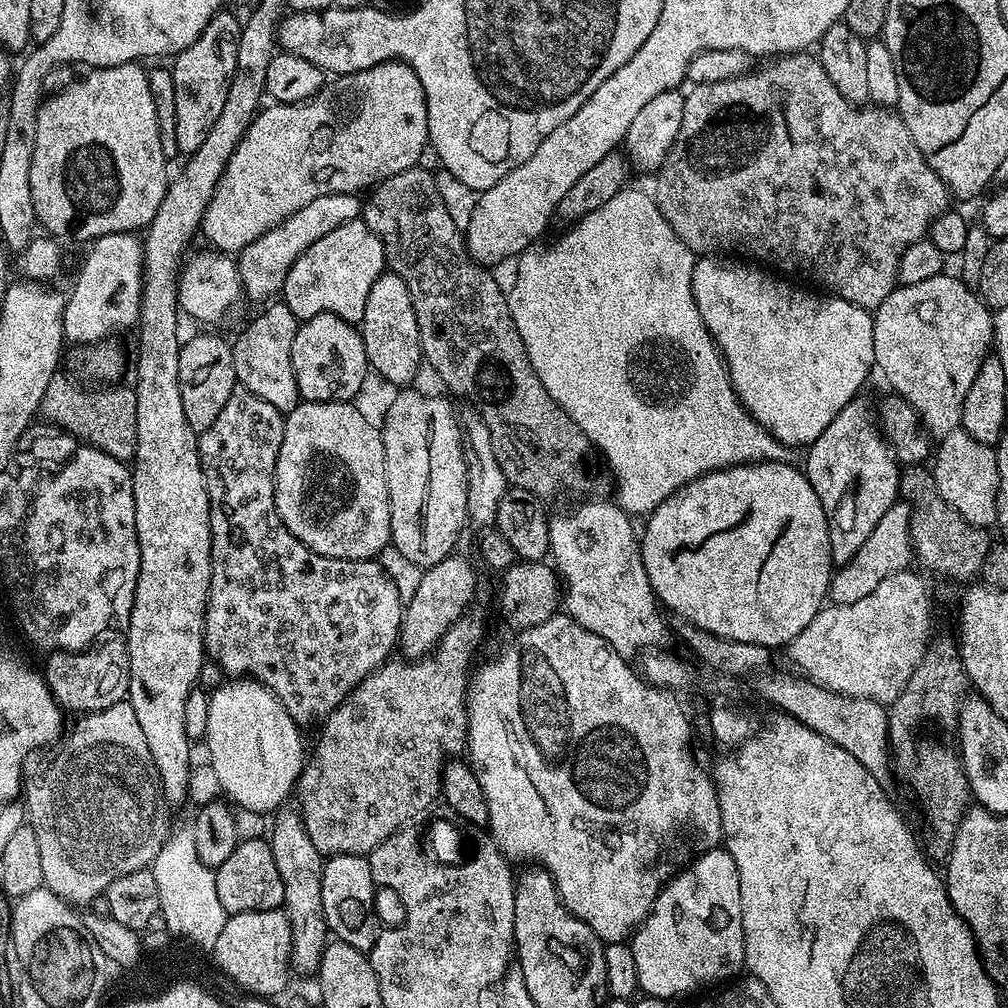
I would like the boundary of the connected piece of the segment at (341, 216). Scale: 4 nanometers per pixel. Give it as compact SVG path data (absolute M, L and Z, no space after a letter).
M335 192L322 194L322 198L314 198L314 202L306 202L302 210L290 214L278 226L266 230L254 242L250 242L238 253L240 281L244 287L244 296L252 300L267 301L281 291L286 282L286 274L290 266L311 244L330 230L338 230L338 226L346 226L346 222L361 219L362 200L355 192Z

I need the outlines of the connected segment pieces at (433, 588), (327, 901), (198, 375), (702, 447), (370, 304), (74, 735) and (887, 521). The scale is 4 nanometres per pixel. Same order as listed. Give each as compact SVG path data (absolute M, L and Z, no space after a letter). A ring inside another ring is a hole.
M453 554L442 558L434 566L424 569L422 582L418 582L418 590L414 598L404 605L404 620L400 623L400 639L398 648L407 659L419 660L420 657L433 652L438 642L469 611L468 603L476 596L476 572L472 564L464 556Z
M329 856L325 859L322 870L322 910L326 914L329 933L335 939L346 942L365 954L372 951L378 931L378 925L376 925L376 892L378 893L378 885L372 879L372 871L367 856Z
M192 336L181 343L178 354L178 390L182 394L182 411L186 414L186 422L190 422L194 431L199 434L208 429L237 386L234 354L229 341L224 341L220 336Z
M631 190L619 192L614 194L614 198L610 198L610 202L606 202L606 206L581 216L569 228L572 229L562 233L549 248L533 246L528 251L520 253L515 261L516 281L513 282L512 289L509 287L506 292L508 309L514 318L514 326L518 326L518 334L522 334L522 342L526 346L530 366L534 366L534 374L538 374L550 398L554 398L554 402L562 406L566 414L570 414L577 428L588 437L589 445L595 451L597 448L604 455L605 462L612 467L612 476L616 479L615 503L633 517L644 518L679 488L694 482L699 476L705 476L707 472L761 461L783 461L784 452L786 453L785 445L774 439L742 406L730 382L724 357L716 347L710 330L706 330L702 314L698 314L692 289L697 253L691 252L686 242L682 242L682 238L674 234L670 222L666 222L655 199L644 192L631 192Z
M385 270L374 282L374 286L370 286L366 310L362 310L358 327L369 369L392 384L400 384L396 386L411 385L408 383L415 378L420 364L422 368L418 318L414 318L414 302L410 302L410 290L396 272Z
M123 700L101 712L81 715L79 720L80 724L73 726L72 733L59 741L56 757L45 766L44 773L29 790L26 820L34 834L38 834L44 887L69 905L88 906L95 896L104 894L116 878L147 869L163 849L174 823L134 706Z
M897 502L882 514L878 526L866 538L865 544L850 558L850 562L839 565L832 573L832 581L828 587L828 594L832 604L849 604L866 598L871 594L890 574L898 574L905 571L913 563L912 535L910 534L910 522L912 521L913 507L907 502Z

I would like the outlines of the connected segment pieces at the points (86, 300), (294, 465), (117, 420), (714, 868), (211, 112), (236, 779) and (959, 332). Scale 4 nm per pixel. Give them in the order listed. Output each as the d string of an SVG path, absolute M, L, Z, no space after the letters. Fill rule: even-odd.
M131 232L106 234L91 241L88 257L72 284L72 293L67 293L64 301L64 339L72 340L79 346L96 346L107 336L115 332L124 332L127 328L135 329L140 318L140 299L144 285L144 245L139 235Z
M335 400L334 402L310 402L303 401L293 412L284 417L284 429L282 430L282 446L278 450L278 462L274 470L274 502L278 510L278 518L310 550L314 550L323 556L338 558L339 560L376 560L381 550L389 547L392 542L390 530L390 494L386 486L386 466L384 465L384 447L380 437L380 428L372 425L362 413L356 409L352 402Z
M56 371L42 394L39 415L45 416L49 425L61 428L61 433L89 448L97 448L110 458L131 462L136 459L138 446L138 402L135 387L88 386L83 388L79 379L71 380L63 371Z
M721 846L702 854L683 872L673 876L658 894L644 923L632 933L630 943L634 963L638 966L639 991L646 996L671 1001L672 996L684 996L703 984L735 977L735 972L744 968L742 902L738 890L738 866L734 866L734 858L730 858L727 848Z
M228 11L216 12L206 30L202 30L186 50L177 52L170 64L174 78L174 123L181 154L191 154L202 146L218 114L222 114L226 94L230 94L230 78L234 78L234 62L238 62L242 20Z
M232 678L221 688L211 689L210 692L210 722L206 722L206 745L208 744L207 763L212 764L214 771L218 774L218 780L221 783L222 793L237 809L246 811L258 811L265 814L275 813L276 809L285 803L287 796L293 795L294 789L297 787L298 781L304 771L306 763L306 748L304 752L304 744L300 741L301 729L290 718L290 714L286 714L286 710L282 706L282 702L278 702L278 698L266 686L262 686L257 680L251 678Z
M948 275L900 284L874 309L872 318L875 367L892 387L889 389L914 406L925 428L936 438L960 427L962 402L966 402L966 393L974 386L974 374L978 374L978 366L982 366L994 344L993 313L971 287L955 275Z

